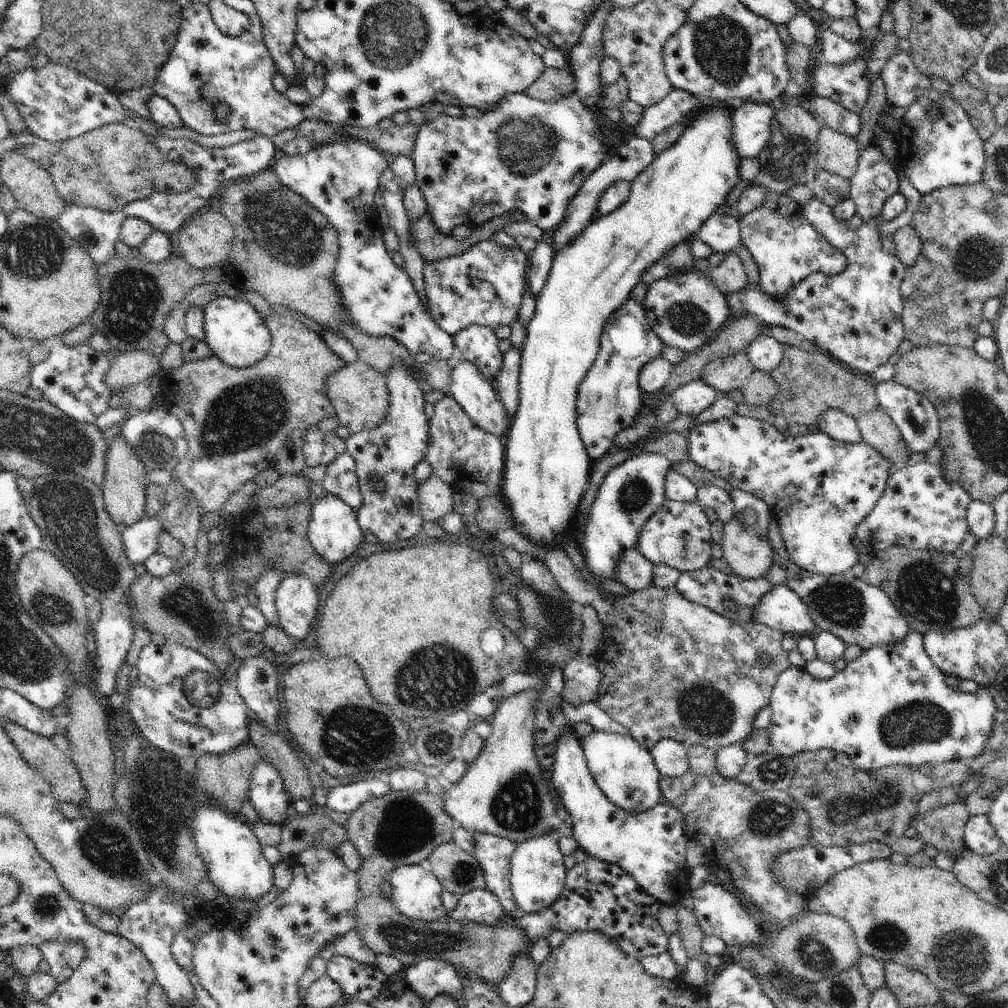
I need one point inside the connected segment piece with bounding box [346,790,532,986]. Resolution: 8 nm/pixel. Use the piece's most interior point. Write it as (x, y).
(401, 828)

